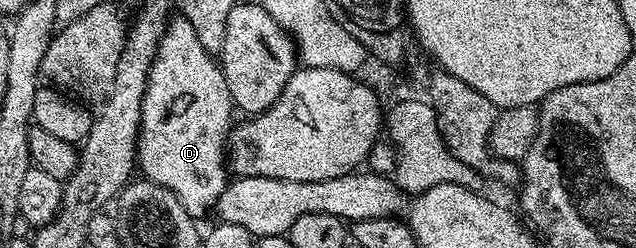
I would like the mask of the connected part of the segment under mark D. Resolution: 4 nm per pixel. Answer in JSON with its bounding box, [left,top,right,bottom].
[136,19,235,218]

